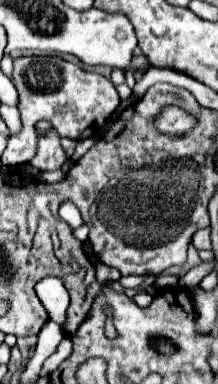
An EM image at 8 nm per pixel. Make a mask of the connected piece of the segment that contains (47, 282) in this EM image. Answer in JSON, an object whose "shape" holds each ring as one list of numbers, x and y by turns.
{"shape":[[47,276,41,282,37,282,35,292,37,292,41,304,45,306,49,318,57,324,63,324,65,310,69,306,69,292,67,292,63,280,57,276]]}

